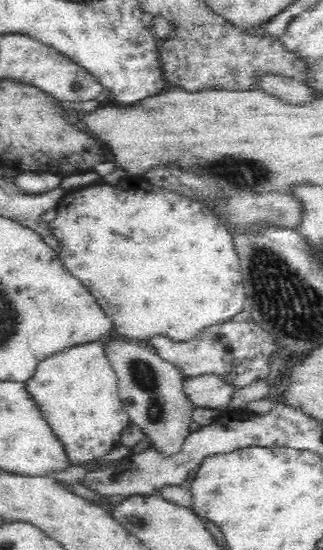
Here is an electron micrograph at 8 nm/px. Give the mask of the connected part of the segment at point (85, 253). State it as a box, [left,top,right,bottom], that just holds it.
[50,175,243,342]

